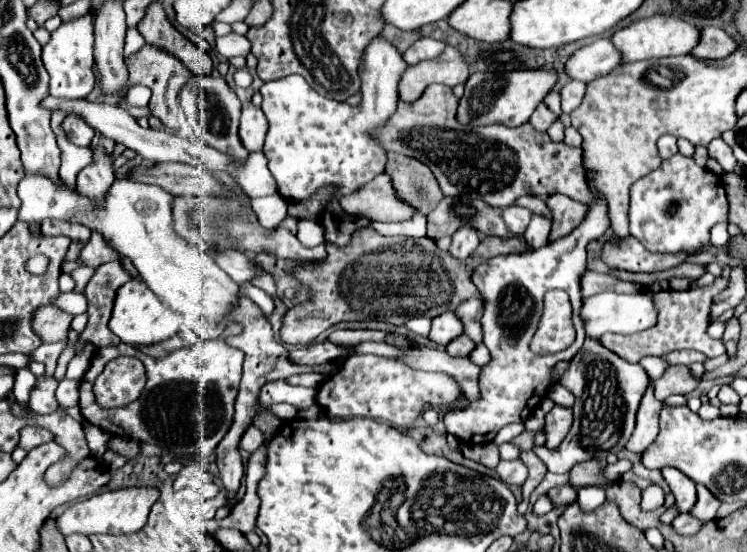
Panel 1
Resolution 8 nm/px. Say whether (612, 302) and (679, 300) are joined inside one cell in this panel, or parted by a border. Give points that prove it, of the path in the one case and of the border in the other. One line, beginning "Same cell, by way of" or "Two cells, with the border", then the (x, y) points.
Two cells, with the border (600, 338), (608, 333), (634, 334), (655, 327), (659, 319), (659, 311), (655, 304), (654, 295), (671, 288)

